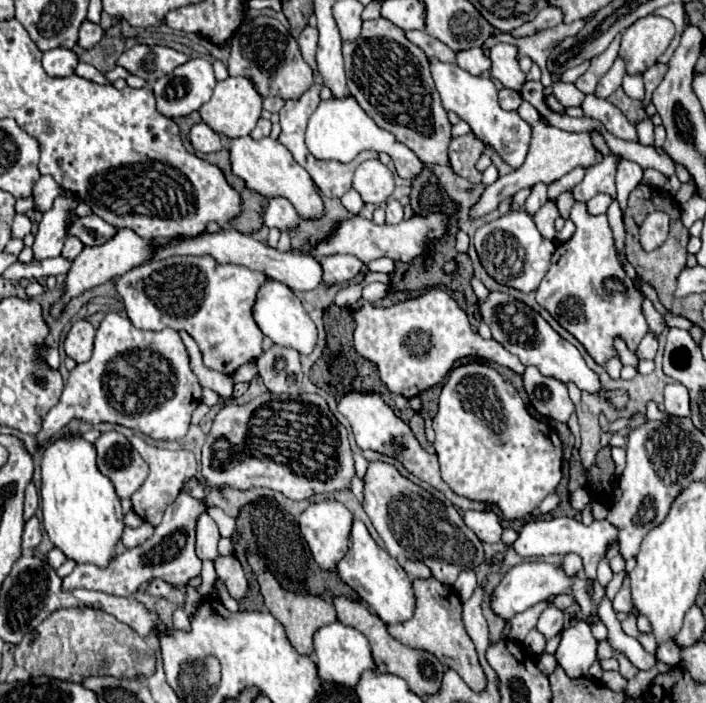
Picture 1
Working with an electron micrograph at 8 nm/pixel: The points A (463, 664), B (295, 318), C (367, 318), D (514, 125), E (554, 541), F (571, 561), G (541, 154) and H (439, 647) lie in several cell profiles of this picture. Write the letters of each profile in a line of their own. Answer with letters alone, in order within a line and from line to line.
A H
B
C
D
E
F
G

